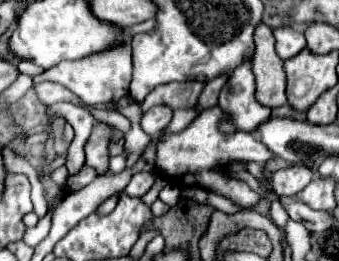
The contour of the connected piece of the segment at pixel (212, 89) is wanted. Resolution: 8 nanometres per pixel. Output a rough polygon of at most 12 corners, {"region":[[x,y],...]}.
{"region":[[216,76],[198,98],[200,110],[218,102],[218,92],[228,76]]}

